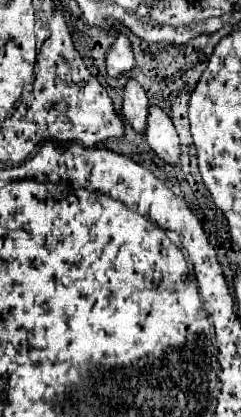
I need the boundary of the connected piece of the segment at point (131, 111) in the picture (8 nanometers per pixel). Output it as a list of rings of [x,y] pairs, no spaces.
[[[128,79],[124,93],[122,93],[122,113],[126,121],[138,131],[144,133],[146,117],[148,117],[148,95],[136,79]]]

